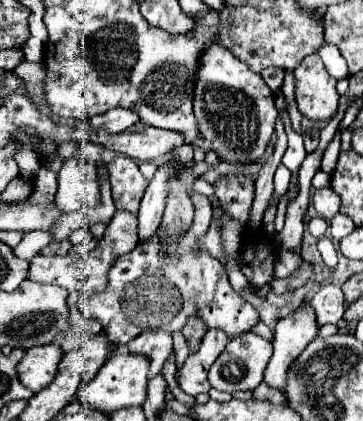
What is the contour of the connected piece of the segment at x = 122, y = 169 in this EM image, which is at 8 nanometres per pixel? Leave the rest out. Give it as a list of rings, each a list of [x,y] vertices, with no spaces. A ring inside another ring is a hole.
[[[120,155],[110,161],[110,181],[112,197],[116,209],[130,209],[138,213],[142,193],[146,191],[146,179],[138,171],[138,163],[126,155]]]

